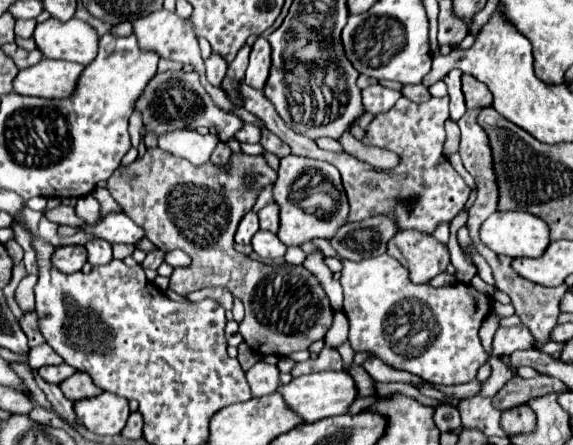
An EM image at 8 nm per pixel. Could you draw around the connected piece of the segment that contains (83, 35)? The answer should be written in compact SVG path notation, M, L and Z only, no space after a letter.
M46 20L36 26L34 40L46 58L70 60L88 66L98 54L98 34L82 20Z

